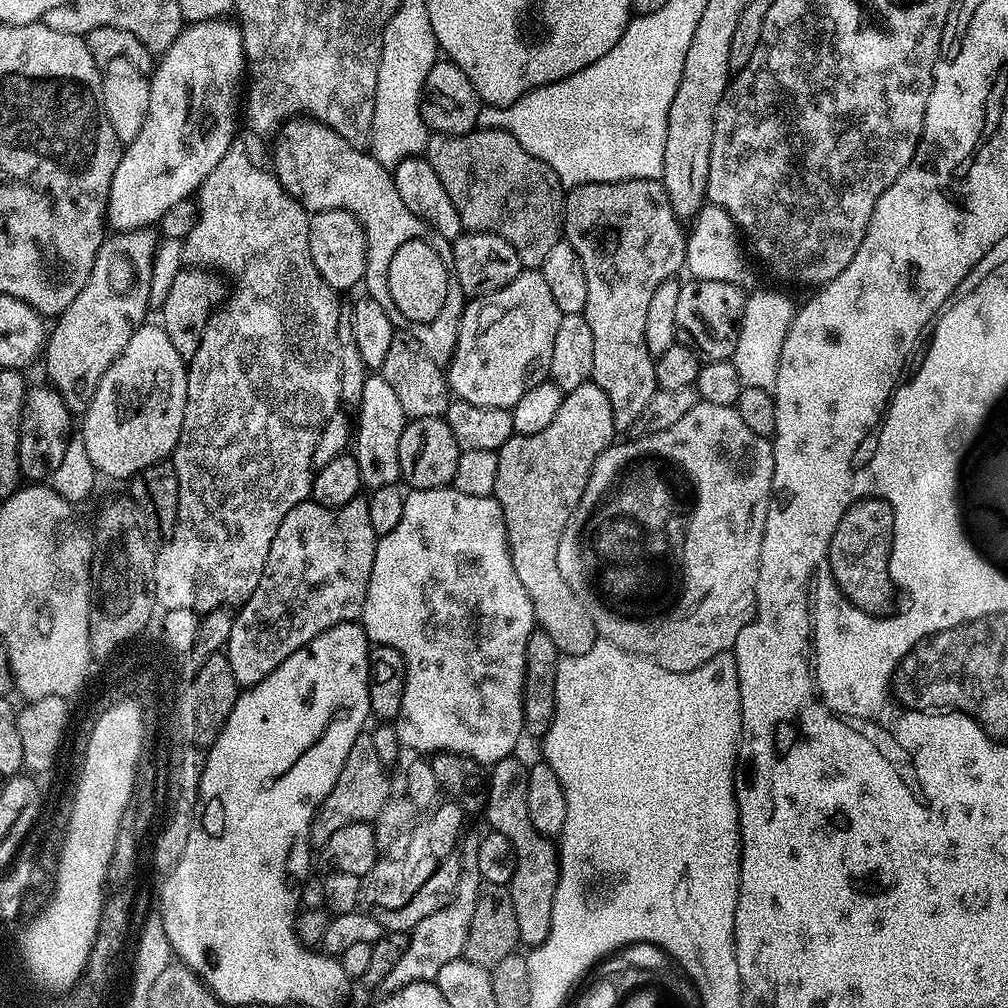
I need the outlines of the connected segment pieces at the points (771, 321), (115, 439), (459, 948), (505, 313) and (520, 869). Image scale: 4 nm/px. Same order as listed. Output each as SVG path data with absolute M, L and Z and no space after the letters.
M756 292L744 301L740 315L740 333L736 349L732 355L732 365L741 385L746 388L772 389L778 374L778 358L782 352L782 342L794 315L794 303L780 292Z
M159 323L141 324L140 329L130 338L130 342L126 342L126 350L122 350L110 370L102 374L102 382L98 382L98 390L94 390L94 398L82 414L82 439L86 454L90 454L90 462L94 462L97 473L101 477L113 476L116 480L127 481L151 464L167 461L176 451L176 443L182 434L187 389L188 370L185 357L180 356L178 350L174 350L170 338L166 338Z
M465 835L462 840L460 854L460 877L454 894L434 914L426 914L422 922L410 929L406 952L395 963L393 970L387 974L382 988L385 993L396 992L402 986L410 986L423 980L435 981L438 970L446 966L446 962L454 962L464 955L466 934L470 934L470 922L474 919L474 902L478 902L480 893L480 871L478 870L478 846L480 836Z
M522 270L514 278L514 282L502 286L496 292L492 292L488 296L477 296L469 299L464 305L464 313L458 326L458 338L454 346L454 354L446 365L446 375L451 395L457 400L465 400L474 406L512 409L518 402L518 398L522 398L522 394L526 394L526 390L545 383L549 379L550 354L554 354L554 338L558 334L558 322L561 315L562 313L558 310L558 302L554 302L554 294L550 294L550 286L546 286L546 278L543 271L540 270Z
M515 755L507 756L491 765L487 773L488 801L484 804L483 819L488 819L488 828L498 834L506 834L514 846L516 865L514 878L508 883L507 890L514 902L514 918L518 918L520 944L533 949L550 934L550 910L554 902L554 890L558 886L560 857L558 848L549 837L542 835L528 817L526 806L526 786L528 768Z

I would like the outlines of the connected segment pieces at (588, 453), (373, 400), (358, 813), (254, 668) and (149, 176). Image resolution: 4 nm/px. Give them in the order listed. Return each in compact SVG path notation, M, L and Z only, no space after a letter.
M589 382L564 394L562 406L558 406L558 414L554 414L554 419L550 421L550 426L546 426L546 430L529 436L514 434L496 453L498 478L494 478L494 495L502 506L514 574L518 574L522 586L526 586L526 594L530 594L539 631L550 634L550 638L554 638L556 649L565 656L586 654L586 650L596 644L598 637L590 614L586 614L586 606L582 606L582 602L574 598L574 590L566 586L558 571L558 542L562 538L562 530L570 522L572 512L582 498L582 490L586 488L594 462L614 443L617 436L610 398L606 398L606 393L597 384Z
M383 374L369 375L366 386L362 389L358 415L360 424L358 420L354 428L354 455L358 462L361 485L371 490L397 483L400 480L398 442L402 438L406 417L394 389L390 387L390 382L386 382Z
M362 734L354 738L354 746L350 746L350 754L346 754L346 763L342 765L342 774L338 774L338 782L334 782L334 790L326 794L322 806L310 822L309 845L313 849L322 850L333 834L342 830L342 826L350 826L354 822L375 822L380 811L394 796L392 784L388 781L388 772L389 769L374 750L371 735Z
M309 498L282 518L262 578L258 578L254 594L239 605L228 635L226 655L241 689L262 682L294 650L306 646L330 626L363 617L377 539L364 498L337 508L327 508Z
M231 19L207 20L206 22L198 22L197 24L188 24L181 28L178 38L162 53L158 63L155 65L154 71L151 73L150 110L146 110L146 122L142 122L142 130L138 130L138 138L127 141L126 147L120 153L118 170L114 170L114 178L112 179L110 194L108 195L106 224L109 229L123 234L125 232L133 232L139 228L152 228L159 225L162 214L166 214L166 210L170 210L170 206L175 206L177 202L187 200L193 194L199 193L202 182L208 177L210 170L214 170L214 166L218 166L218 162L222 162L226 150L232 148L234 141L237 139L236 116L238 120L238 100L236 104L236 95L239 92L241 95L242 81L245 79L245 76L246 65L244 63L242 34L239 27Z

